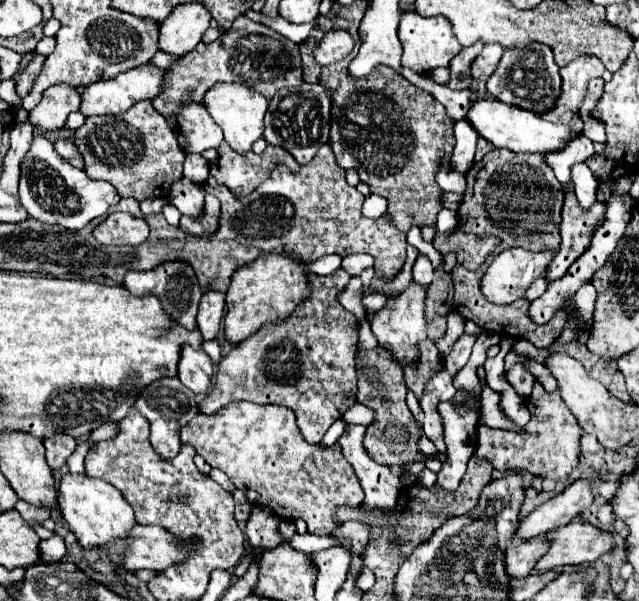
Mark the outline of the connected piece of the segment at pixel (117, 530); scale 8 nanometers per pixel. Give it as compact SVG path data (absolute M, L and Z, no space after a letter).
M68 472L60 480L58 510L62 512L64 520L68 522L70 530L74 532L74 536L78 538L78 542L84 548L94 570L104 574L106 578L114 578L114 574L118 574L118 570L106 558L106 554L102 552L102 546L112 542L112 540L128 538L128 532L136 524L134 510L132 510L132 506L128 506L128 502L124 502L124 496L120 494L120 490L116 490L112 484L108 484L104 480L90 478L86 474Z

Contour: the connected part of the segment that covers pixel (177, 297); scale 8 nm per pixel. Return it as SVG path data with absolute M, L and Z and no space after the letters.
M166 262L166 266L156 266L154 270L148 272L128 272L124 278L124 286L130 294L134 296L156 296L164 308L164 312L180 326L188 328L188 330L196 330L198 322L196 322L196 314L198 314L198 304L202 298L200 286L196 282L196 274L192 270L192 266L188 266L186 262Z

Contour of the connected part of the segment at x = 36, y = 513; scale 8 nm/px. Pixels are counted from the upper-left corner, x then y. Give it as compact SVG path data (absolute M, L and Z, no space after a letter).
M18 500L14 508L16 508L16 510L20 512L20 516L30 524L30 528L34 528L36 522L42 522L42 520L50 518L50 512L48 512L48 510L36 510L36 506L28 506L28 504L22 502L22 500Z

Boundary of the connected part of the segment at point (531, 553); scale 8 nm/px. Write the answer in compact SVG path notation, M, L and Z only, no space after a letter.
M534 538L534 542L510 542L504 550L504 568L510 578L524 578L532 572L536 558L544 554L544 538Z

